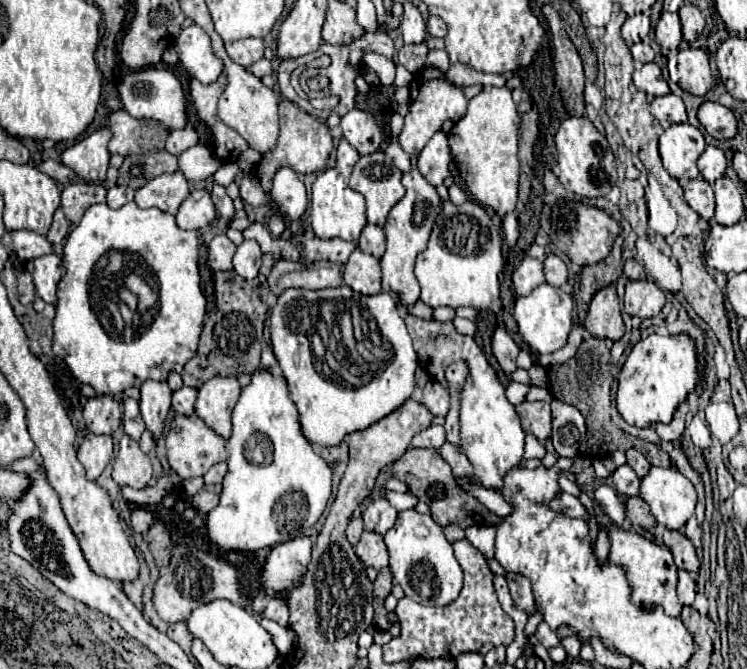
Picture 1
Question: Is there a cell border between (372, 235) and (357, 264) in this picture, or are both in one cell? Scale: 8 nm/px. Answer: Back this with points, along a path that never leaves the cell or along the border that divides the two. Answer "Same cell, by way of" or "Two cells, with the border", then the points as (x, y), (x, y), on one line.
Two cells, with the border (358, 247), (361, 249), (361, 252), (366, 252), (367, 254), (371, 254), (371, 256), (375, 256), (375, 258), (380, 259)

